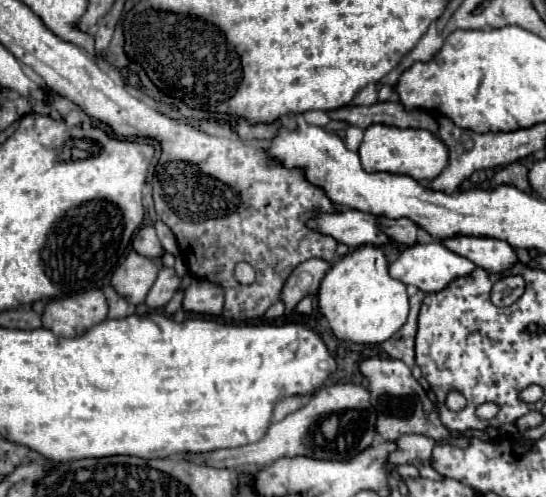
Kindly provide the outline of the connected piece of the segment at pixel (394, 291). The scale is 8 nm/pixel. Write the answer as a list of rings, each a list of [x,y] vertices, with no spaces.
[[[373,245],[355,249],[327,271],[317,293],[317,305],[337,339],[361,345],[383,343],[405,323],[409,313],[405,285],[389,277],[385,255]]]

